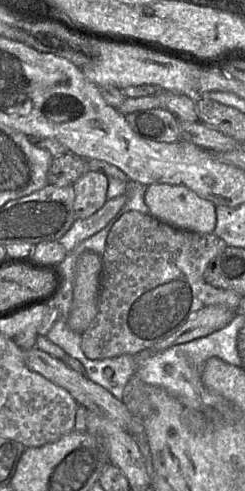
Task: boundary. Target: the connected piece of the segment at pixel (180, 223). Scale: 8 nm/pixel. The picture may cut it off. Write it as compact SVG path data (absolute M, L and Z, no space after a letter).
M156 183L147 187L145 203L150 215L182 230L210 234L216 227L216 207L211 201L183 185Z

